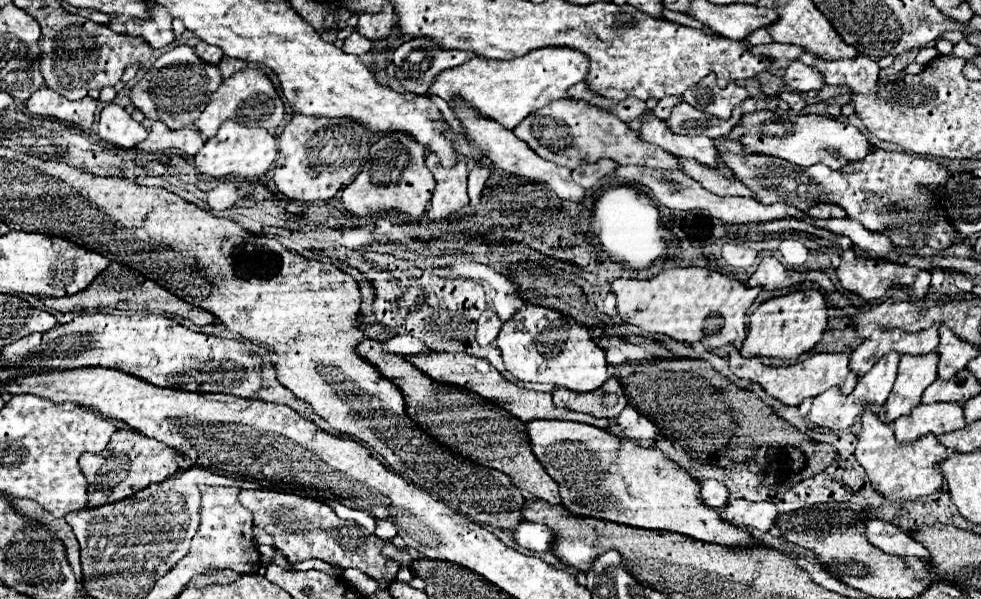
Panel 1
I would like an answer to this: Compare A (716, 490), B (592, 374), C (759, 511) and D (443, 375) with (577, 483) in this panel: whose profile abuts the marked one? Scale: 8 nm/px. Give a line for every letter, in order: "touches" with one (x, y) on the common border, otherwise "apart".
A: touches (703, 501)
B: apart
C: touches (729, 522)
D: touches (567, 420)

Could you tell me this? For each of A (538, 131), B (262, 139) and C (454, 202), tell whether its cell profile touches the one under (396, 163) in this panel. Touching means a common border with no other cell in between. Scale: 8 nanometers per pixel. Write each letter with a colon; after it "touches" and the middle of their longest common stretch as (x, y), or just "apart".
A: apart
B: apart
C: touches (434, 186)

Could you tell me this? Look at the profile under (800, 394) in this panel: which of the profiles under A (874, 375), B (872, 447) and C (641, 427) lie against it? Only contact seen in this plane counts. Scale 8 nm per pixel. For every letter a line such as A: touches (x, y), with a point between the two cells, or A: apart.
A: touches (839, 390)
B: apart
C: apart

